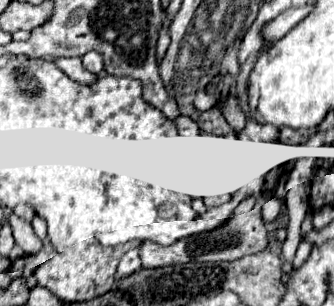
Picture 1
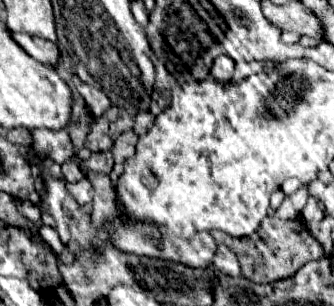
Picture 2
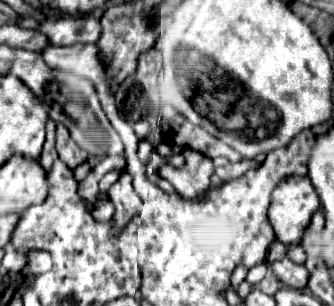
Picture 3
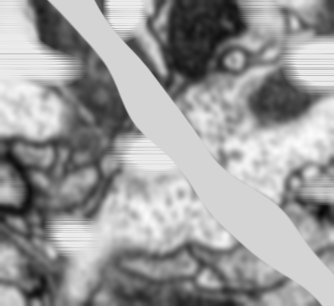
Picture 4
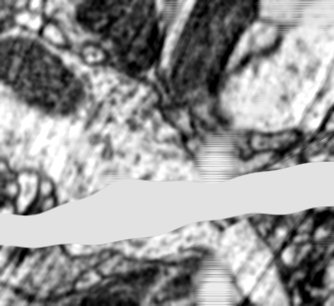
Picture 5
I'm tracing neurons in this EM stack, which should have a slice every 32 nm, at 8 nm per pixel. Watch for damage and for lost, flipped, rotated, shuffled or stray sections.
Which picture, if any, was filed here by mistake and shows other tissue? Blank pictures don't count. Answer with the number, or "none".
3

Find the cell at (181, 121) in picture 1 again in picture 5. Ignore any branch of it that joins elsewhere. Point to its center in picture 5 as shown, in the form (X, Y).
(197, 146)

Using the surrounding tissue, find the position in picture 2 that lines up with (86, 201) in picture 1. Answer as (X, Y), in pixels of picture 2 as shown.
(230, 178)

